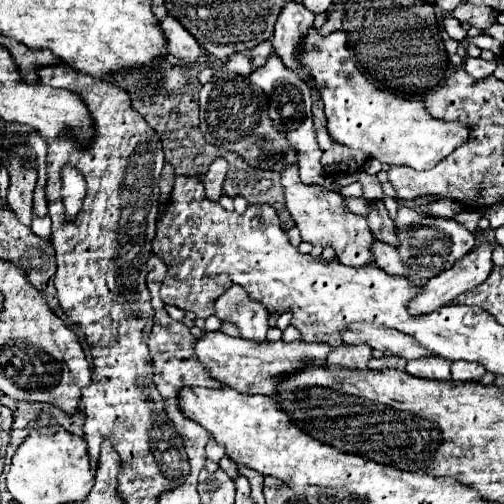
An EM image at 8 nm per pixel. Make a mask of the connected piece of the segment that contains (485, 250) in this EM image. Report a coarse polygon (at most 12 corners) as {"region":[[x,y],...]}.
{"region":[[482,242],[424,284],[410,312],[434,312],[480,286],[494,266]]}

